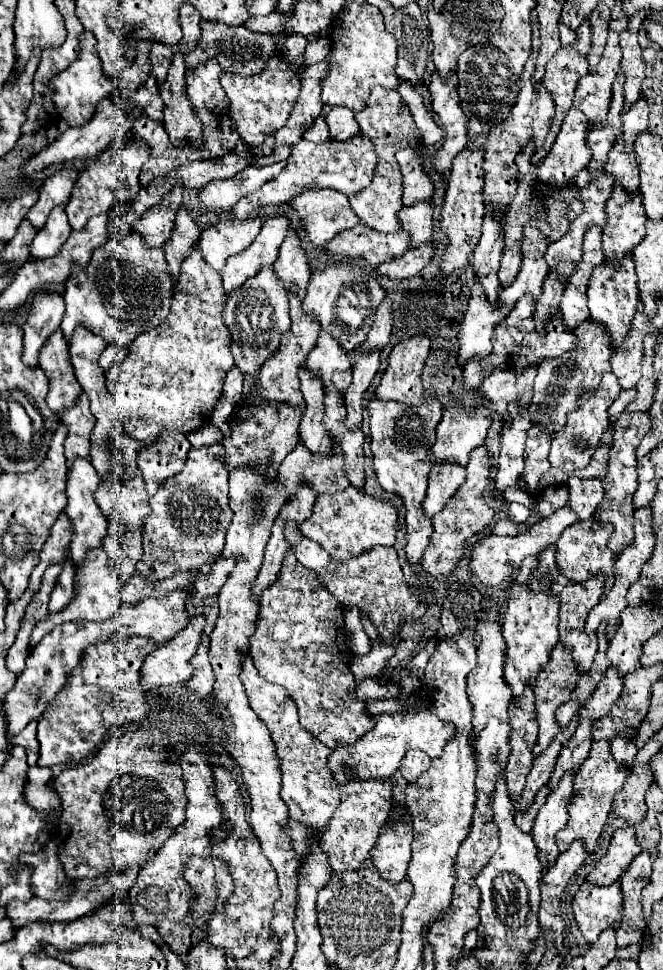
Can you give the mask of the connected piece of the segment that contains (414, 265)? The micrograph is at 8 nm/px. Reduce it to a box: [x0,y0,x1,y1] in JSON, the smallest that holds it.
[376,242,434,280]

